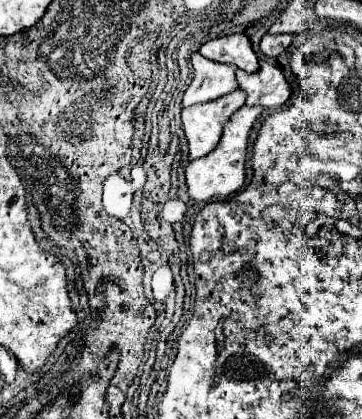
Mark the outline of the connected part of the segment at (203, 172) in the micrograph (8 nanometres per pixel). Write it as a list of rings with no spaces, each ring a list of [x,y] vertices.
[[[242,106],[240,110],[236,110],[232,114],[232,118],[226,122],[224,134],[222,134],[218,146],[210,154],[206,154],[198,160],[192,160],[186,166],[188,194],[194,200],[208,202],[214,198],[224,198],[224,196],[230,196],[242,188],[244,178],[246,178],[244,164],[246,164],[246,152],[248,152],[248,136],[250,136],[250,130],[260,114],[262,114],[262,106]]]

